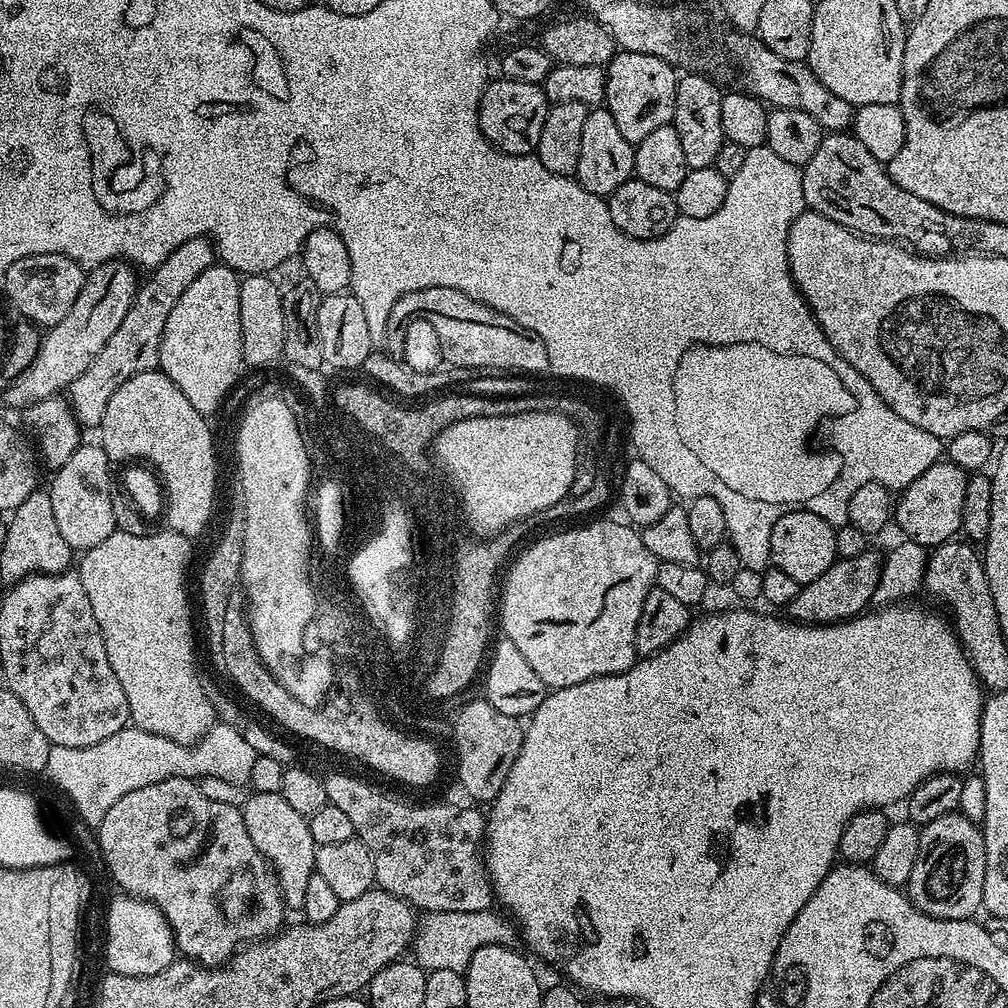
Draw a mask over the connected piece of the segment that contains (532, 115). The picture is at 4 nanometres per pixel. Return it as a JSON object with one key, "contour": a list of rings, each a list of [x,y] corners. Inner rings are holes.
{"contour":[[[503,78],[494,80],[485,87],[484,97],[480,99],[482,134],[501,152],[509,152],[515,156],[535,153],[538,134],[542,134],[542,122],[546,122],[546,114],[550,107],[543,87],[539,84],[514,82]]]}

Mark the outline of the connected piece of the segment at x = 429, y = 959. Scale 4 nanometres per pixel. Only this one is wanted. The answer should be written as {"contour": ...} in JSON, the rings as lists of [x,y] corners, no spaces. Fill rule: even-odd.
{"contour":[[[491,909],[427,913],[417,925],[413,937],[412,954],[415,961],[428,972],[436,969],[464,973],[467,971],[470,958],[482,946],[500,944],[515,947],[520,938],[515,925],[503,915],[500,917],[494,913]]]}

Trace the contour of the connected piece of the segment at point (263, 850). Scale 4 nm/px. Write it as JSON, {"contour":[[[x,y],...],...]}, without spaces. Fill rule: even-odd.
{"contour":[[[252,792],[242,804],[246,834],[250,834],[250,842],[270,862],[276,884],[280,888],[280,897],[289,909],[299,910],[302,898],[306,894],[306,881],[316,871],[316,850],[318,845],[308,829],[308,817],[298,814],[282,798],[279,792],[262,794]]]}

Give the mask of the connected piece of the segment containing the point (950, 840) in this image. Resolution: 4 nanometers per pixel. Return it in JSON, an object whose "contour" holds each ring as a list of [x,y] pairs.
{"contour":[[[959,811],[951,812],[946,814],[942,818],[936,818],[934,822],[923,825],[920,828],[920,857],[918,862],[914,862],[914,874],[910,874],[908,883],[906,885],[906,895],[909,900],[911,900],[912,905],[922,914],[926,914],[930,918],[938,918],[941,920],[966,920],[972,917],[975,917],[977,914],[976,911],[980,908],[980,903],[984,900],[984,888],[986,892],[986,885],[989,883],[988,879],[988,869],[990,867],[988,862],[988,847],[984,844],[984,833],[982,831],[980,824],[975,824],[970,822],[965,816],[961,816]]]}

